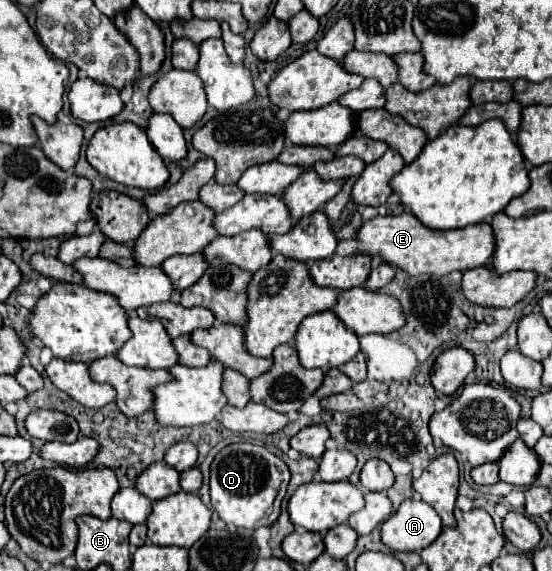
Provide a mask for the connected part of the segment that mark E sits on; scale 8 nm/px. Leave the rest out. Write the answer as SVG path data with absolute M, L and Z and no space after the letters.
M403 211L395 217L373 217L365 221L357 233L357 251L361 255L375 257L379 255L385 263L403 269L409 275L449 275L451 271L467 271L471 267L487 265L491 261L491 225L467 225L467 229L436 231L423 229L411 213Z

